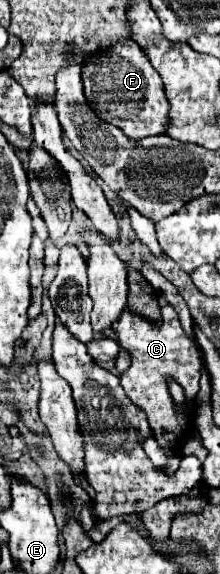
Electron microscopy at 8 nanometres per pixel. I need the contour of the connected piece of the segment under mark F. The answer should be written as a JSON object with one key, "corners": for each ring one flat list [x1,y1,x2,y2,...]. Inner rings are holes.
{"corners":[[119,41,117,45,99,51,83,67,83,87,91,109,107,123,117,125,131,139,147,135,161,135,171,127,169,103,163,91,161,75,151,67,147,53,133,41],[105,53,105,55,99,55]]}

